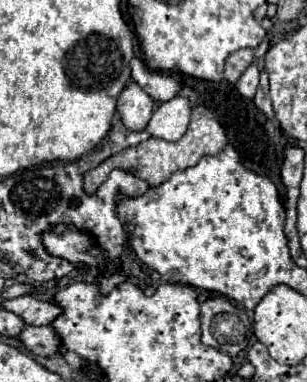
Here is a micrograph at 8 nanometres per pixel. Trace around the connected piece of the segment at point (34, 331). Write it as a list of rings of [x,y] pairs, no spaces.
[[[25,326],[17,338],[35,356],[53,356],[59,352],[59,338],[51,326]]]

